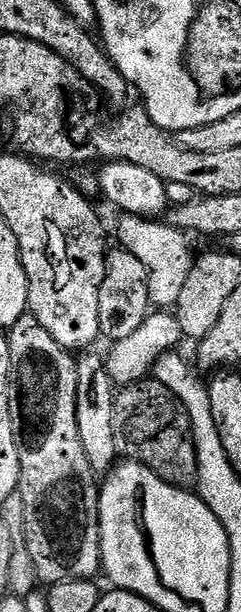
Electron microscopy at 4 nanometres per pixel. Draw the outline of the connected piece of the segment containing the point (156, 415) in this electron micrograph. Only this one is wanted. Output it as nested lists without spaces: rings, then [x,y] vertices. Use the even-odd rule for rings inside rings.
[[[146,377],[140,383],[122,386],[116,392],[115,441],[117,450],[126,460],[141,463],[172,487],[192,488],[197,481],[197,454],[191,417],[159,380]]]

